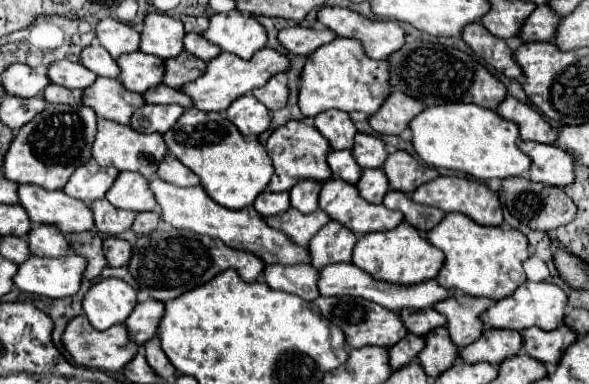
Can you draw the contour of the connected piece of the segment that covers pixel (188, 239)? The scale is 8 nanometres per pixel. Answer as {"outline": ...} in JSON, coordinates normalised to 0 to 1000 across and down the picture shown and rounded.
{"outline":[[[272,589],[268,599],[244,609],[231,625],[224,672],[221,672],[221,708],[234,745],[255,766],[255,776],[285,786],[312,760],[357,734],[374,708],[401,698],[407,724],[418,734],[431,734],[448,708],[448,682],[431,661],[418,661],[411,651],[394,651],[380,630],[370,630],[353,615],[336,615],[319,599],[302,599],[292,589]]]}

